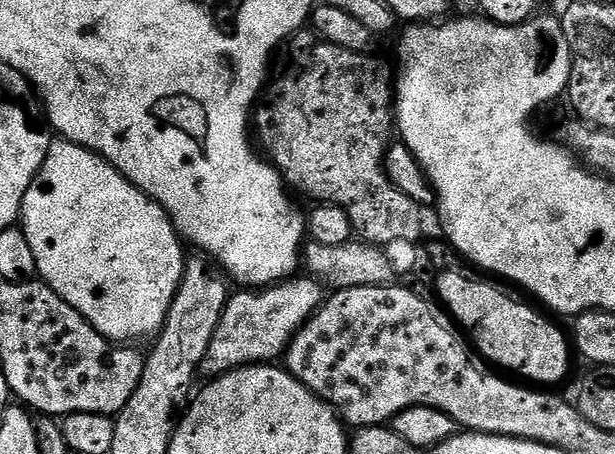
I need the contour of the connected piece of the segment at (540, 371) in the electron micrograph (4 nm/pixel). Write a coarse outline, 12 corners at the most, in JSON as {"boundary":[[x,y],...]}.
{"boundary":[[462,271],[441,306],[492,362],[538,385],[571,344],[540,312]]}

